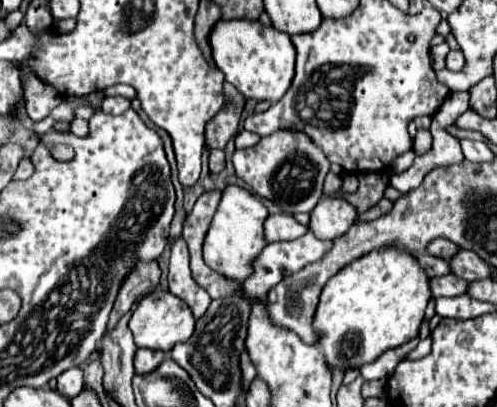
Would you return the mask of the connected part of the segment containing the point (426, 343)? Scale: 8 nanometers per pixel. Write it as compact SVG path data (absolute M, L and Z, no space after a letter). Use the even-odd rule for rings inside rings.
M426 336L424 340L420 340L420 344L406 356L406 358L412 358L412 360L416 360L416 358L422 358L422 356L426 356L428 352L430 352L430 344L432 344L432 338L430 336Z

